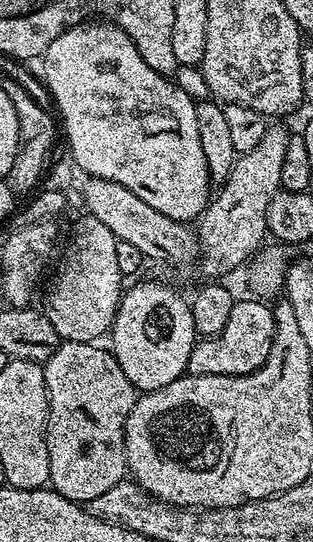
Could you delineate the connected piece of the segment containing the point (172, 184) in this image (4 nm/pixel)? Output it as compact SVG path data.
M89 21L59 33L46 49L43 62L45 83L57 102L63 135L69 138L68 154L74 164L80 170L82 167L86 176L110 179L131 189L139 201L147 201L147 205L166 217L186 224L196 220L209 206L211 180L207 157L203 157L203 144L199 141L199 125L195 121L197 103L192 97L177 87L172 78L155 73L155 69L139 57L139 49L135 49L131 37L108 21Z

